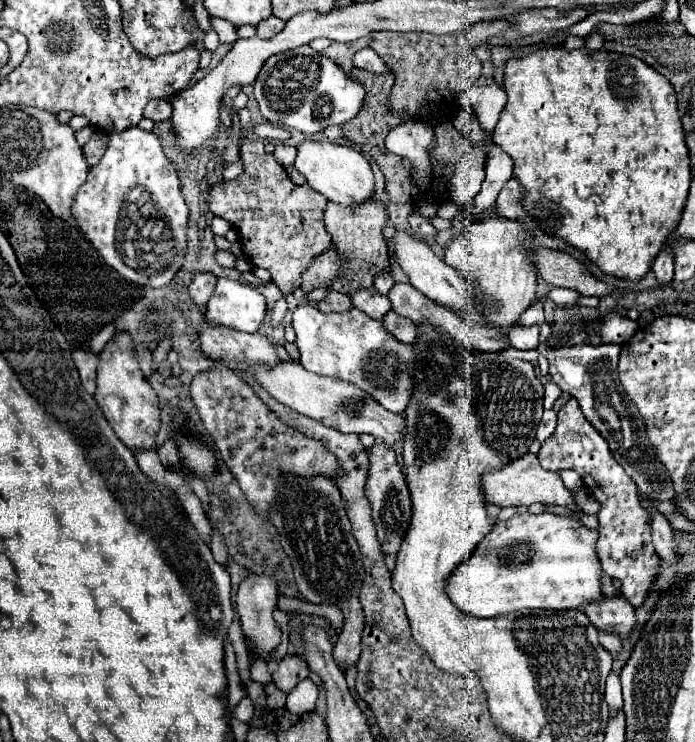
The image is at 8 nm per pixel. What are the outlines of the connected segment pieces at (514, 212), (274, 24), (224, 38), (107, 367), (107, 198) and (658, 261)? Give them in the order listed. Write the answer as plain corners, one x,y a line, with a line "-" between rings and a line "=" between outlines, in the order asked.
509,180
503,190
499,192
497,196
497,208
495,212
503,218
509,218
509,220
515,220
519,216
525,216
523,212
523,206
521,206
521,194
523,194
523,188
517,180
=
269,16
267,20
263,20
263,22
257,26
257,36
263,38
263,40
269,40
269,38
273,38
275,34
279,34
279,32
283,30
283,26
285,26
283,20
279,20
279,18
275,18
275,16
=
210,18
210,23
213,29
219,36
219,40
221,43
231,43
233,44
237,39
237,33
235,27
226,20
222,20
220,18
=
117,334
99,354
99,374
97,374
97,392
95,400
103,410
107,422
115,430
117,438
133,452
155,450
157,434
161,428
159,400
155,390
143,378
139,370
139,362
135,358
133,340
129,334
=
135,126
109,134
107,150
101,162
89,170
85,184
77,190
71,204
71,214
77,220
79,230
95,246
101,258
133,284
161,288
173,280
179,268
183,268
187,254
189,208
181,194
177,170
167,160
163,146
153,132
145,132
=
665,248
659,252
659,256
653,262
653,272
661,284
667,284
673,280
673,250

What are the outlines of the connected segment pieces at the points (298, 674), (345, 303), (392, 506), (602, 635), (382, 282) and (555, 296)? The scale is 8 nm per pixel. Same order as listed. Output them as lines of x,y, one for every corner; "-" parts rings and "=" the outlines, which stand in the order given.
285,656
283,660
277,662
277,668
273,672
273,682
281,692
289,694
301,680
307,678
307,674
309,666
303,660
299,660
297,656
=
329,290
329,294
321,302
317,302
317,308
321,312
345,312
351,306
353,306
351,304
351,298
347,294
335,292
335,290
=
373,444
367,452
369,452
371,466
365,484
365,494
373,504
373,522
377,528
377,538
385,554
397,554
401,538
405,536
405,530
411,522
411,496
405,484
403,470
397,464
395,452
385,444
=
602,630
598,631
598,640
599,643
610,652
614,657
621,651
622,644
620,638
608,632
603,632
=
383,272
383,274
379,274
377,276
377,280
375,280
375,288
379,290
379,294
389,294
389,288
393,286
395,282
393,282
393,278
391,278
391,274
387,274
387,272
=
554,287
546,295
559,307
574,307
577,305
577,301
580,294
569,290
568,288

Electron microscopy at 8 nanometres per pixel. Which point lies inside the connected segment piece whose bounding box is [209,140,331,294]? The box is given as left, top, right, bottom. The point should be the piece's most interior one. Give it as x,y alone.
280,225

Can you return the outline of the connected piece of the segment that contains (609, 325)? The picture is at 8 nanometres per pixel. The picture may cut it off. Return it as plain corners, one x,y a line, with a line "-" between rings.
615,312
607,314
603,318
603,324
601,324
601,336
605,340
611,340
615,344
623,344
627,338
631,338
635,332
637,332
637,322
625,318
625,316
619,316

